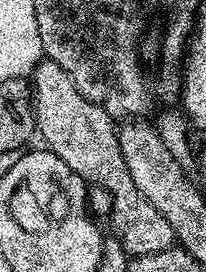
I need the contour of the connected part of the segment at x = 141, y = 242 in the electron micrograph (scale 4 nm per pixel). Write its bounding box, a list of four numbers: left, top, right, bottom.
[33,78,176,256]

